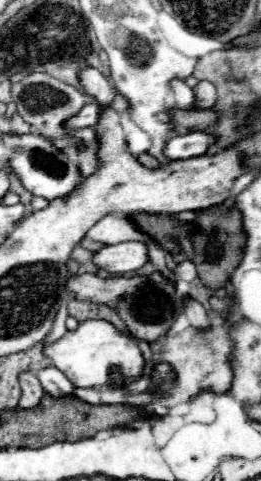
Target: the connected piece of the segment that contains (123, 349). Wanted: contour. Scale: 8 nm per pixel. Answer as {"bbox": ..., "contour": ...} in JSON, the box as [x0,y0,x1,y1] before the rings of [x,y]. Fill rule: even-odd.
{"bbox":[43,319,147,387],"contour":[[[105,319],[81,321],[75,331],[67,331],[61,339],[45,343],[43,355],[75,387],[121,387],[127,383],[137,383],[145,375],[147,367],[147,357],[141,347],[133,343],[133,337],[125,331],[119,331]]]}

